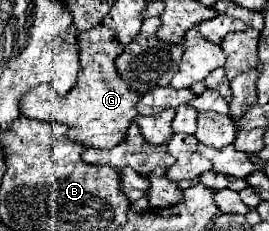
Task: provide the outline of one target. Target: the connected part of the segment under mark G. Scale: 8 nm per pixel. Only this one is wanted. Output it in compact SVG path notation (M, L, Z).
M99 25L77 36L79 51L79 72L77 85L65 95L59 97L49 85L39 85L31 89L21 101L23 117L63 123L69 127L69 137L83 141L87 147L111 149L123 141L127 129L137 117L139 95L119 77L115 69L115 57L123 51L123 45L115 37L115 29Z

